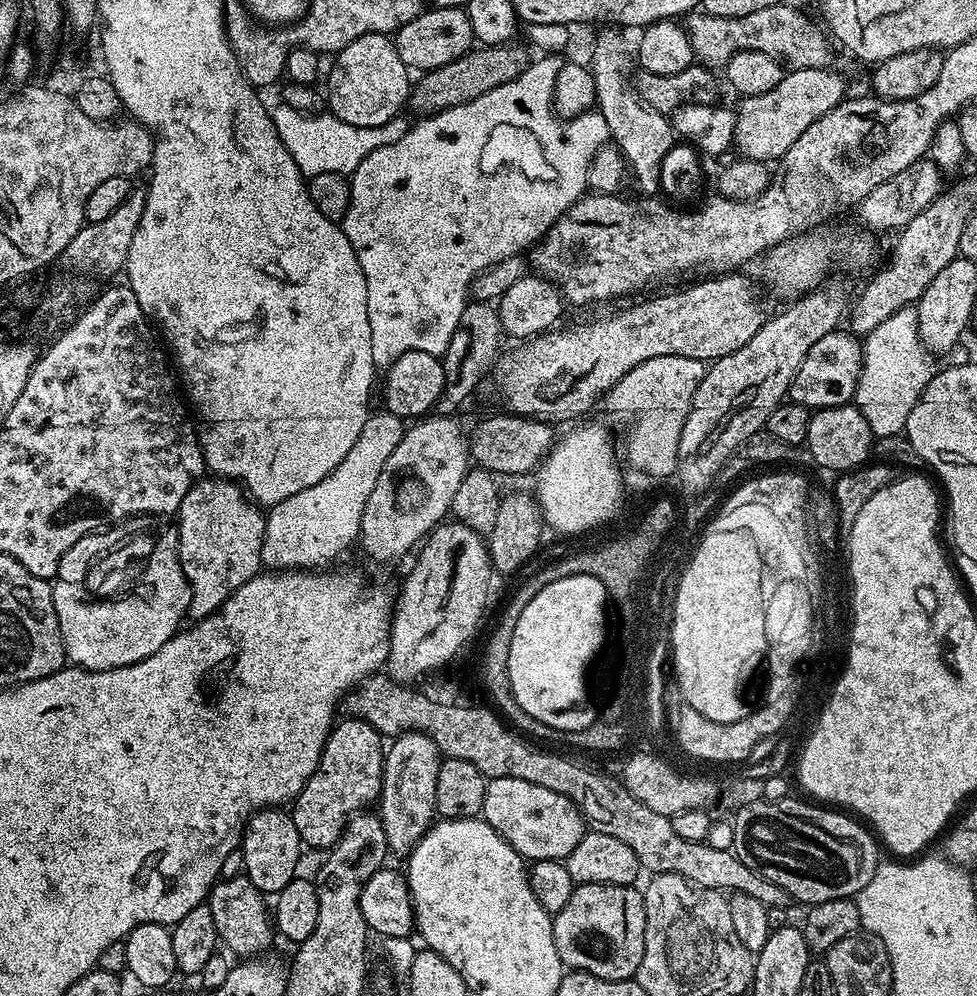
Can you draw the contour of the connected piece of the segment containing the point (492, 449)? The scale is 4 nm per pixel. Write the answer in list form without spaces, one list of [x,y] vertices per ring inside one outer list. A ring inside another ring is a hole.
[[[501,412],[484,419],[469,437],[469,455],[477,467],[493,474],[522,474],[532,471],[547,457],[555,441],[553,427],[542,420]]]

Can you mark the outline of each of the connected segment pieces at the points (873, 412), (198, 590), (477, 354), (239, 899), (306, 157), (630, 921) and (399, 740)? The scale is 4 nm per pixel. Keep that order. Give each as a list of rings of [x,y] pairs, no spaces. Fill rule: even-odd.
[[[915,307],[898,310],[882,326],[863,337],[862,374],[854,403],[866,418],[873,437],[899,436],[910,418],[910,410],[918,402],[922,390],[933,380],[938,371],[937,357],[929,352],[919,338],[918,314]]]
[[[223,478],[197,479],[182,498],[180,525],[174,528],[180,565],[192,591],[187,615],[193,621],[214,614],[250,578],[261,575],[260,551],[264,541],[265,513],[239,484]]]
[[[470,302],[462,310],[458,330],[450,338],[450,346],[444,351],[444,389],[438,398],[434,412],[438,416],[456,416],[459,408],[472,396],[472,391],[491,373],[498,357],[501,355],[500,313],[491,303]]]
[[[243,874],[237,876],[225,875],[217,880],[216,884],[209,892],[206,903],[210,906],[210,914],[214,918],[214,926],[216,934],[221,945],[224,944],[229,948],[227,951],[236,958],[256,958],[261,954],[267,953],[268,948],[272,944],[272,936],[274,937],[274,924],[270,919],[270,908],[264,905],[266,900],[265,893],[259,892],[254,886],[254,882],[250,882],[250,878]]]
[[[277,104],[277,108],[273,107],[271,113],[278,138],[282,138],[282,146],[290,150],[290,158],[294,158],[298,170],[305,178],[314,174],[351,177],[366,154],[374,154],[378,146],[390,146],[390,142],[398,142],[398,138],[402,138],[402,134],[406,134],[410,127],[403,115],[395,116],[382,126],[350,126],[350,122],[342,122],[331,114],[301,114],[288,104]]]
[[[577,884],[570,902],[552,916],[552,933],[565,969],[589,972],[603,980],[631,980],[646,950],[644,893],[623,884]]]
[[[405,732],[387,745],[384,753],[384,776],[380,787],[378,815],[385,831],[388,851],[394,857],[407,857],[437,819],[434,793],[438,787],[438,770],[442,754],[426,734]]]

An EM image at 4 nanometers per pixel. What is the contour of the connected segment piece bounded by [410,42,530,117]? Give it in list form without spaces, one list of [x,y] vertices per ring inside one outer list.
[[[509,42],[503,46],[484,46],[479,50],[467,52],[462,58],[450,62],[446,66],[436,68],[433,72],[423,73],[420,81],[410,88],[410,108],[420,112],[421,117],[430,116],[433,112],[441,112],[459,104],[470,102],[490,90],[494,86],[502,86],[506,82],[514,82],[518,74],[528,69],[530,55],[517,42]]]

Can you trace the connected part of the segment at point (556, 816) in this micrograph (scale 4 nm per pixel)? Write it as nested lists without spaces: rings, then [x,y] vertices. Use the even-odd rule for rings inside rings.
[[[522,778],[489,779],[482,818],[528,862],[567,861],[586,831],[584,815],[574,802],[570,802],[570,798],[554,794],[554,790],[546,790],[546,786],[522,782]]]

